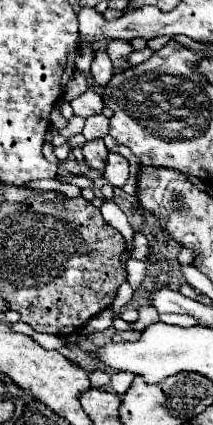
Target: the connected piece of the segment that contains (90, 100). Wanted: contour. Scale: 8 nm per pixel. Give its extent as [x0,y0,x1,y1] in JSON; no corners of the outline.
[70,90,104,118]

